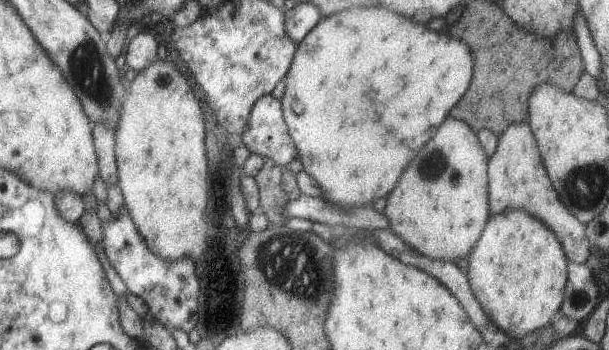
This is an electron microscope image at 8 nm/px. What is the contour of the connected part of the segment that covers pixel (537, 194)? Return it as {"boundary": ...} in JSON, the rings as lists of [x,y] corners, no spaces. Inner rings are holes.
{"boundary":[[[511,122],[511,124],[499,134],[497,147],[495,148],[494,153],[488,157],[487,174],[488,209],[491,215],[496,215],[497,213],[509,209],[525,211],[533,218],[539,220],[539,222],[542,222],[551,232],[553,232],[560,242],[561,248],[569,263],[583,264],[588,262],[591,244],[585,236],[585,225],[580,223],[559,200],[557,193],[554,191],[552,182],[549,180],[546,170],[544,169],[536,141],[534,140],[530,126],[527,123],[521,122],[520,124],[515,124],[515,122]]]}

